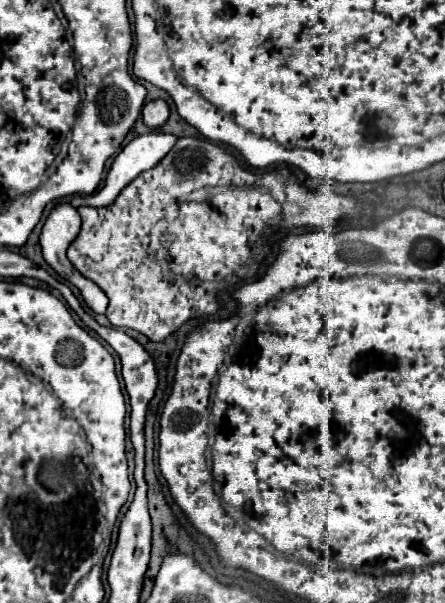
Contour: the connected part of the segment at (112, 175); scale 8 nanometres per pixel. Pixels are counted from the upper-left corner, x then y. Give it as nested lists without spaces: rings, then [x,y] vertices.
[[[152,130],[152,132],[148,132],[148,134],[136,136],[136,138],[134,138],[130,144],[126,144],[126,146],[122,148],[122,152],[114,158],[114,162],[112,162],[112,166],[110,166],[110,170],[108,170],[104,188],[100,188],[94,196],[74,196],[74,198],[70,200],[70,204],[72,204],[74,208],[78,208],[78,206],[94,206],[94,208],[98,208],[98,206],[108,206],[108,204],[112,204],[112,200],[118,196],[118,192],[120,192],[126,184],[130,184],[130,182],[132,182],[138,174],[142,174],[144,170],[154,168],[154,166],[172,150],[174,144],[176,144],[176,136],[174,136],[174,134],[166,134],[166,132],[156,132],[156,130]]]

